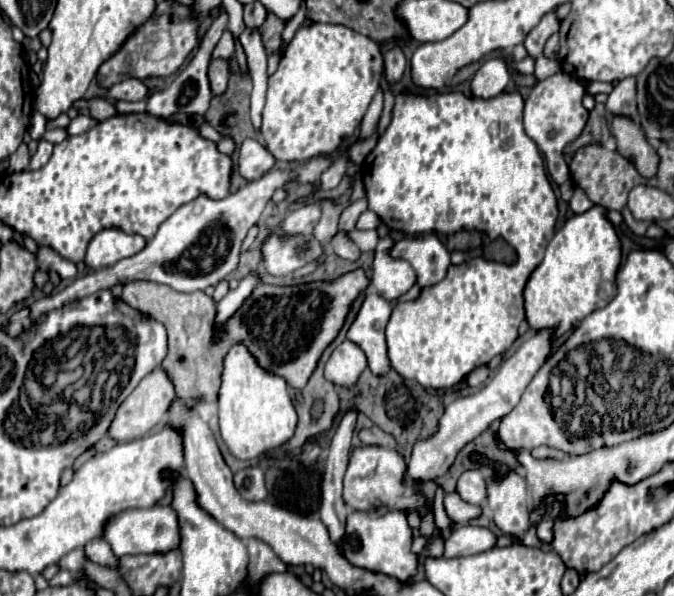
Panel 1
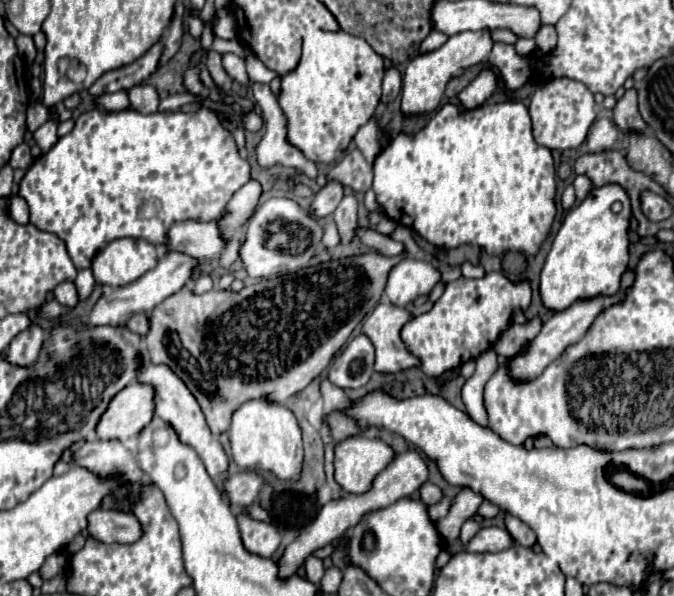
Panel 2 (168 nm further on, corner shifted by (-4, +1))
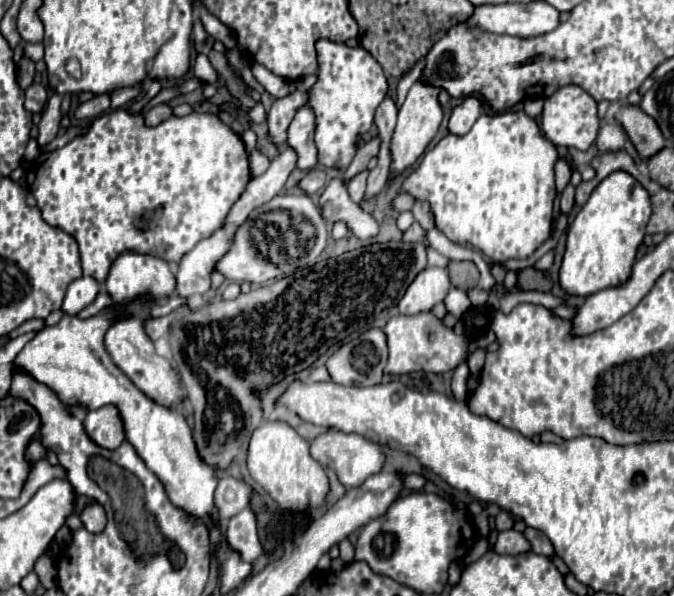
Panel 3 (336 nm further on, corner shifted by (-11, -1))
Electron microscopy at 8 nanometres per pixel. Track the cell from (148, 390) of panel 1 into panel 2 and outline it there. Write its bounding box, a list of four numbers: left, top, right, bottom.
[96,380,154,440]

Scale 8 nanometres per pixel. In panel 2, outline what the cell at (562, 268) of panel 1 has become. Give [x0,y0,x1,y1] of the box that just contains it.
[540,184,630,310]

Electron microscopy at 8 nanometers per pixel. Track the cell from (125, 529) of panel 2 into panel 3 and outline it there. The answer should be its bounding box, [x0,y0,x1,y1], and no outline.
[79,504,107,534]

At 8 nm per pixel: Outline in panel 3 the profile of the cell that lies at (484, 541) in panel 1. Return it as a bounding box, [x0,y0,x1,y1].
[495,530,531,554]

